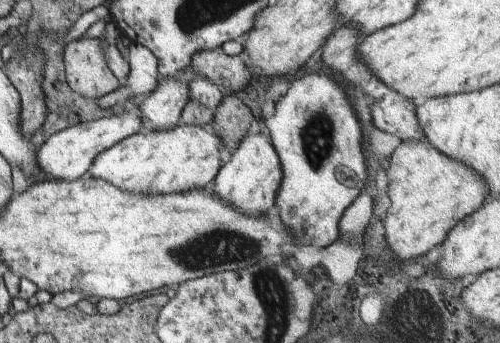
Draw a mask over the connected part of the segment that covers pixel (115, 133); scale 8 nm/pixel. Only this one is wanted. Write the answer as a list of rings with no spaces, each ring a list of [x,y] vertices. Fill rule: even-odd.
[[[139,99],[130,100],[120,108],[116,108],[112,115],[85,121],[51,135],[37,151],[37,164],[40,171],[47,172],[50,178],[66,181],[74,181],[88,175],[88,170],[99,153],[143,131],[139,102]]]

